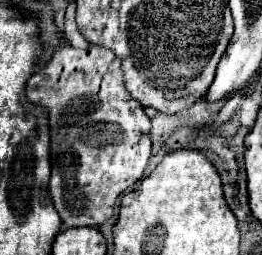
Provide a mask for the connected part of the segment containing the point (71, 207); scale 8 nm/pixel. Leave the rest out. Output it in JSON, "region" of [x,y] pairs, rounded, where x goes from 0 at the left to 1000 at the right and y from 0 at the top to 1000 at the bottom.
{"region":[[[229,176],[221,192],[206,192],[191,239],[176,239],[160,263],[145,263],[122,286],[122,302],[107,310],[107,325],[99,325],[99,388],[115,404],[153,412],[153,420],[168,420],[183,435],[183,490],[191,490],[191,514],[183,514],[191,522],[191,639],[198,639],[198,694],[191,694],[183,741],[191,741],[198,796],[206,796],[214,827],[237,851],[237,875],[252,890],[382,890],[405,859],[427,851],[443,780],[473,749],[489,749],[496,733],[511,733],[550,694],[550,671],[557,671],[557,647],[565,647],[565,624],[573,624],[573,576],[580,576],[580,553],[565,537],[565,522],[573,522],[573,467],[550,443],[542,412],[489,373],[489,357],[473,341],[473,286],[466,286],[458,231],[420,192],[366,184],[366,176],[344,176],[328,192],[282,192],[275,176]]]}

